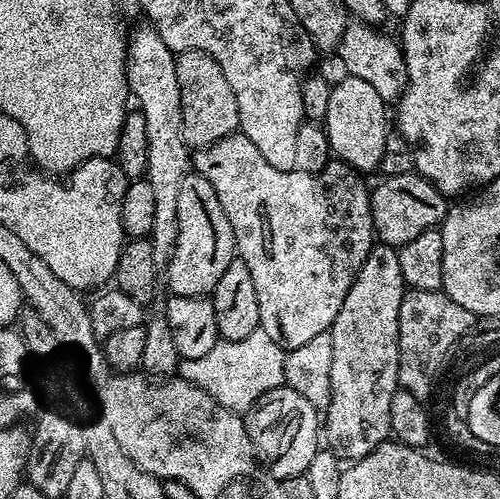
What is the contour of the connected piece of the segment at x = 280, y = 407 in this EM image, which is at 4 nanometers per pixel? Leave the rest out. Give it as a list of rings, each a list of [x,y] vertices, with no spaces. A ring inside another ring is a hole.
[[[281,385],[269,390],[245,411],[246,431],[268,472],[279,480],[300,478],[307,473],[312,458],[320,449],[320,410],[308,404],[300,392],[291,386]],[[319,442],[319,443],[318,443]],[[266,461],[266,462],[265,462]]]

